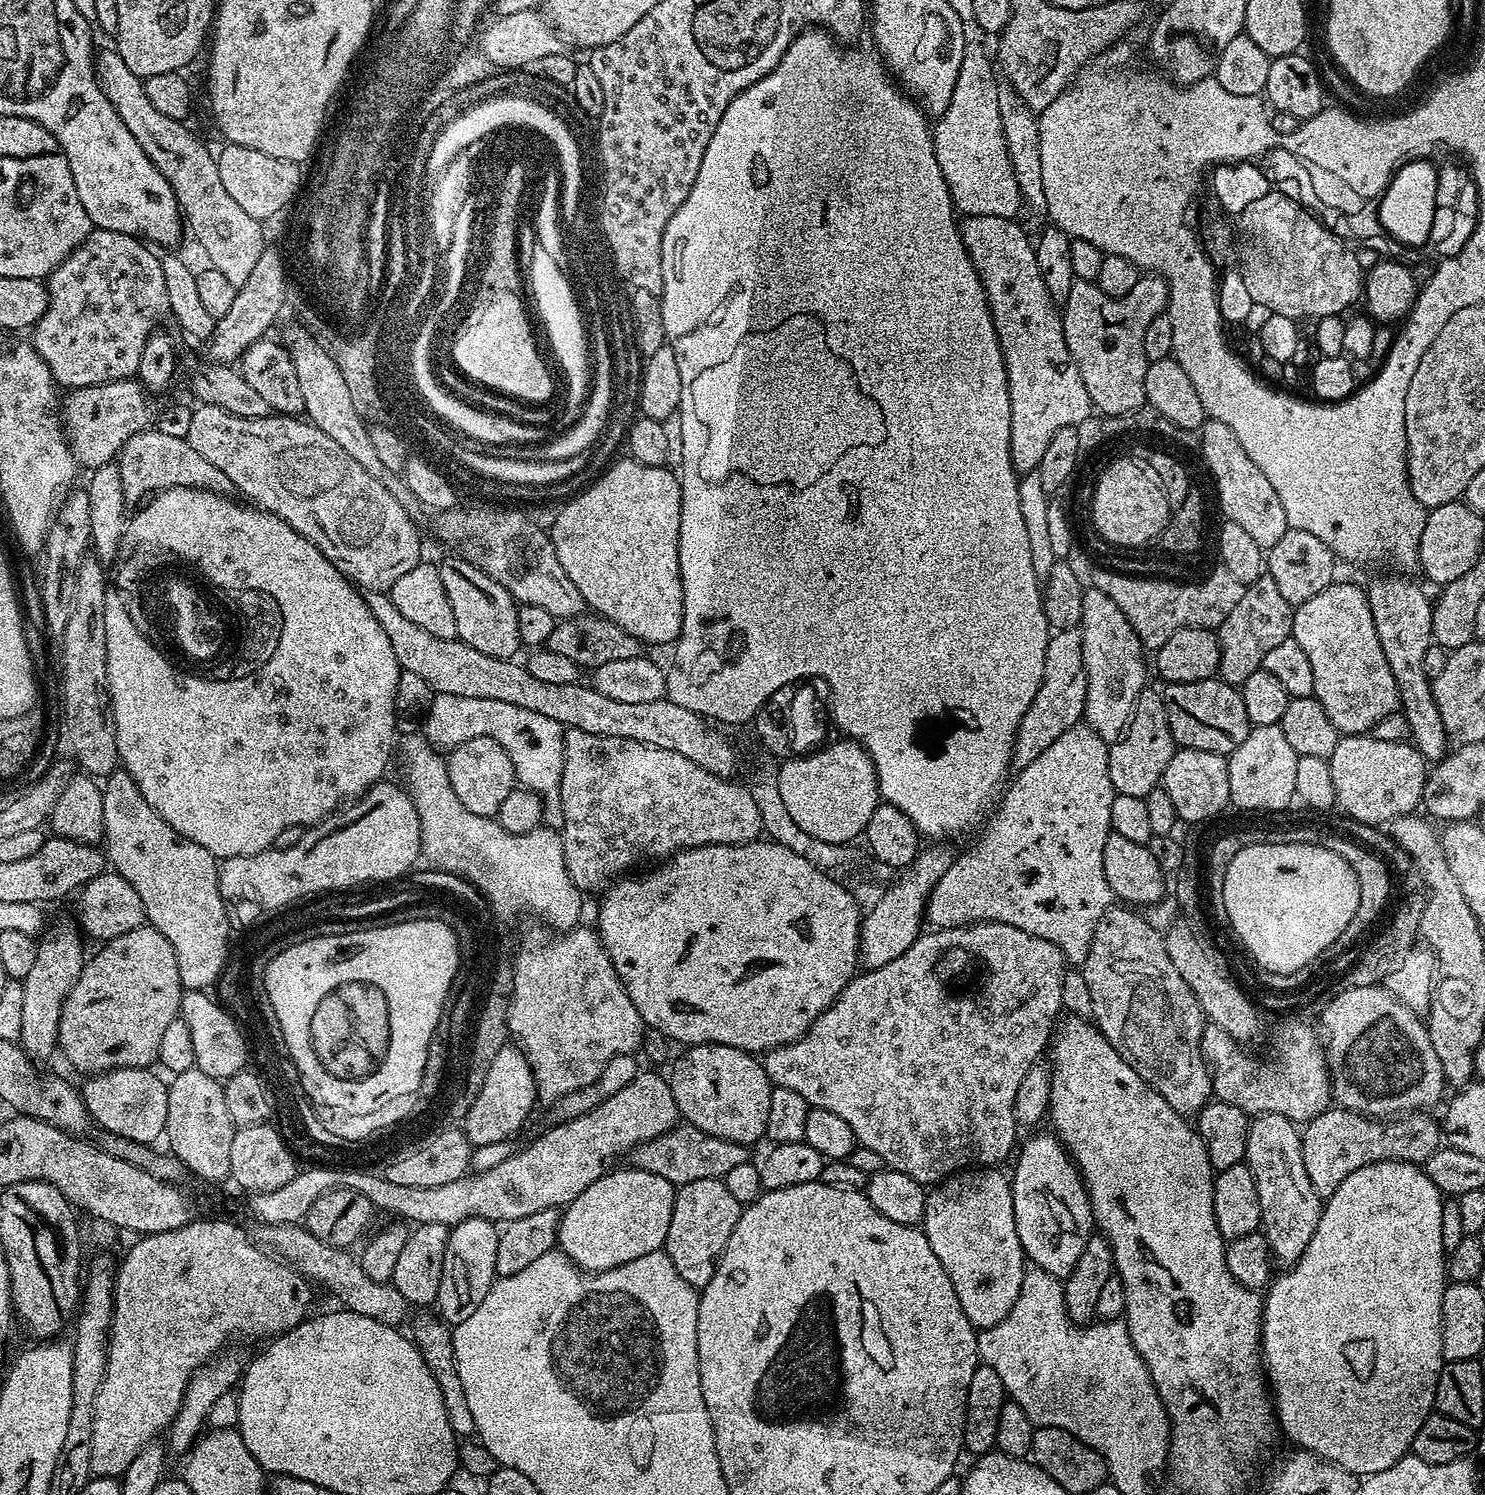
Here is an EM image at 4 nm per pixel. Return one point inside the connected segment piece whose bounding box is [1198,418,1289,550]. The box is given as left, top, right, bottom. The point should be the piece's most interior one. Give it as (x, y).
(1246, 498)

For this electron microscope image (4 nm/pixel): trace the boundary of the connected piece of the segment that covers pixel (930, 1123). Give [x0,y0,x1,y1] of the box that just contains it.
[762,920,1065,1186]

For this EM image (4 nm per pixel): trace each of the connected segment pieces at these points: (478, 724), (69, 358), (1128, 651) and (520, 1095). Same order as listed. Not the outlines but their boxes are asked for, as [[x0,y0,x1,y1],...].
[[422,694,565,798],[30,227,170,390],[1078,587,1145,742],[462,1047,536,1149]]

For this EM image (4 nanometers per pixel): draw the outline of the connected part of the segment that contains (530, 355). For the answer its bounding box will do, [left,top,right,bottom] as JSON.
[451,293,552,401]

